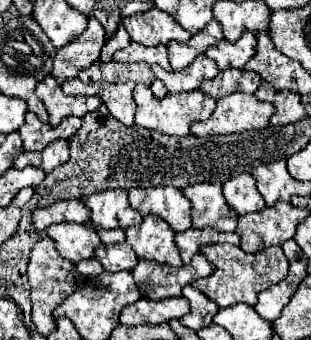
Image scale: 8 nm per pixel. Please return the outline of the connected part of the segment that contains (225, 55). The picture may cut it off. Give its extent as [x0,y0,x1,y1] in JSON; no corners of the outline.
[206,32,256,70]

